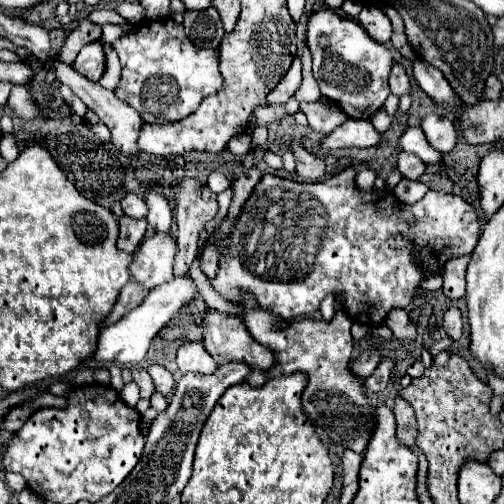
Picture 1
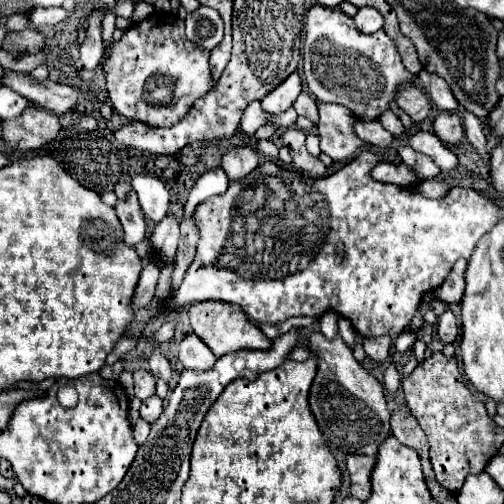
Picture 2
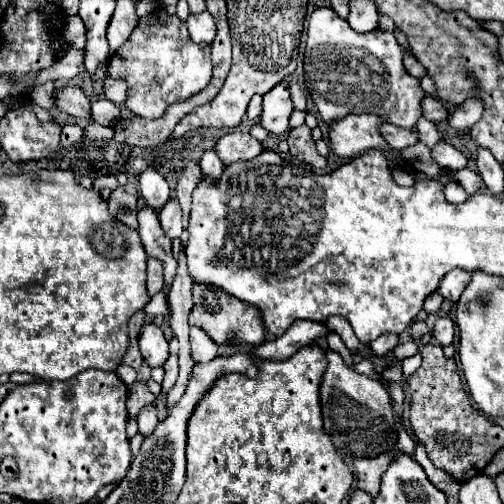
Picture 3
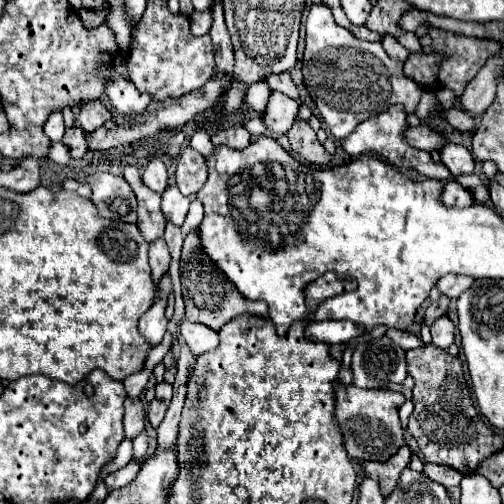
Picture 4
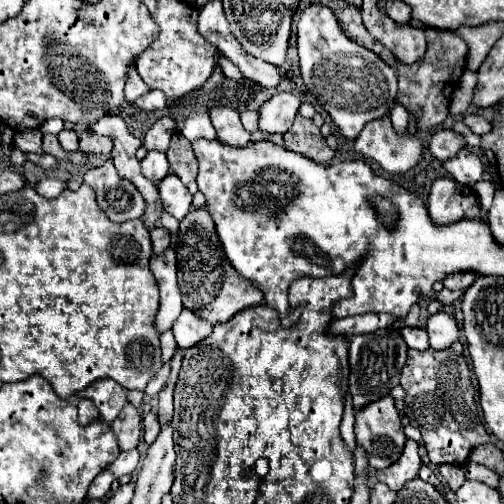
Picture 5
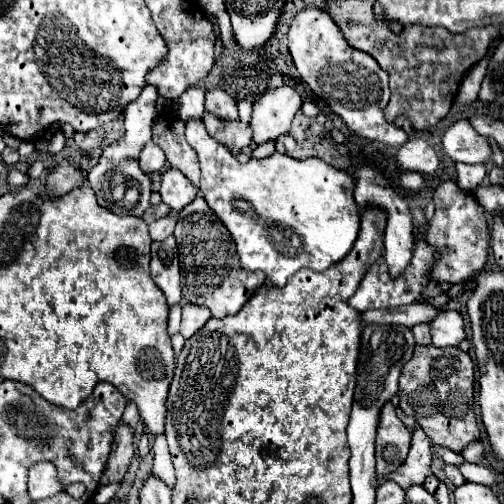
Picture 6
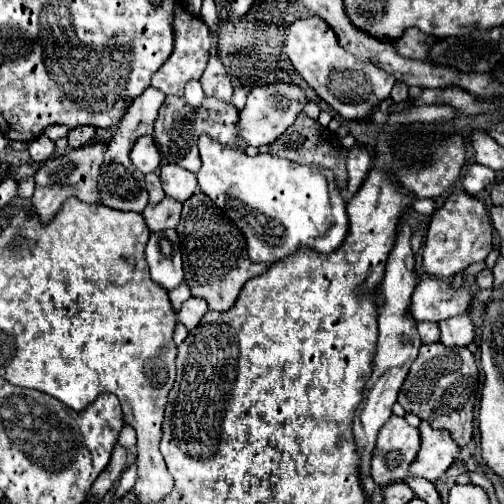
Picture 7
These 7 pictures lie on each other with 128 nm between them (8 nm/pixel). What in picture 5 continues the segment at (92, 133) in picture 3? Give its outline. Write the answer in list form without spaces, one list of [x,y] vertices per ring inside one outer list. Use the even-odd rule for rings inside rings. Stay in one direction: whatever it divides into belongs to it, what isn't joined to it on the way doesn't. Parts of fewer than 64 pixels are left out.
[[[63,129],[58,134],[58,140],[64,150],[78,150],[78,134],[74,130]]]

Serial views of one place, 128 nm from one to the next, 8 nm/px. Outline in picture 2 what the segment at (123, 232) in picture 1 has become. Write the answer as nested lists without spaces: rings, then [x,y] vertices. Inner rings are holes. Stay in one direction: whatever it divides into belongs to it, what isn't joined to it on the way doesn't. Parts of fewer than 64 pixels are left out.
[[[132,190],[126,202],[120,202],[114,206],[122,228],[124,228],[124,242],[128,246],[136,246],[138,242],[142,242],[146,238],[146,222],[144,222],[144,214],[140,212],[140,204],[138,204],[138,196]]]

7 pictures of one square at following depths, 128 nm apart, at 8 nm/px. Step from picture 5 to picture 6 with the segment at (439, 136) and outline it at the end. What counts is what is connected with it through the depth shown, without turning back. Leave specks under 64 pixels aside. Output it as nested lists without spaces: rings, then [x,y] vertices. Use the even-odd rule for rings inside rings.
[[[458,120],[446,130],[446,134],[442,136],[442,150],[454,162],[484,164],[490,160],[490,148],[486,144],[486,138],[474,132],[468,120]]]

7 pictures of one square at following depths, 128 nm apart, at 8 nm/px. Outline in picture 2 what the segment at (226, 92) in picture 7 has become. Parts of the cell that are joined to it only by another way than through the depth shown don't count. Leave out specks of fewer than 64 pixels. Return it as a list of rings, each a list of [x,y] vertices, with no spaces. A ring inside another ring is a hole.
[[[242,146],[242,148],[234,148],[230,150],[224,158],[222,158],[222,168],[228,174],[230,180],[242,180],[244,176],[248,176],[256,166],[258,166],[258,152]]]

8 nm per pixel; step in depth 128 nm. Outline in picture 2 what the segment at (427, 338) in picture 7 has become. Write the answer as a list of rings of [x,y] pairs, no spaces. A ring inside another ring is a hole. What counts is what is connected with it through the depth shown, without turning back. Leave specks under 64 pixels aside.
[[[372,336],[372,340],[364,340],[364,352],[370,362],[380,364],[390,356],[390,336]]]

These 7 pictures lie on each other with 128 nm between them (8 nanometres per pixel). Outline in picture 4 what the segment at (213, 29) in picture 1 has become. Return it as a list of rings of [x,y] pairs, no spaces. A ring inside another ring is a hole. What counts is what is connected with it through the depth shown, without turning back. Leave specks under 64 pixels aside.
[[[206,10],[206,12],[192,12],[190,14],[190,32],[194,36],[208,34],[210,26],[212,26],[212,14],[210,14],[210,10]]]

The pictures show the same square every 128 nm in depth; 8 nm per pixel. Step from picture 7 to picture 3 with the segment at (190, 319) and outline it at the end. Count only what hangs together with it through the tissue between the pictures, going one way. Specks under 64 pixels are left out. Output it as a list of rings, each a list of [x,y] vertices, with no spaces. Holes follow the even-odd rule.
[[[190,328],[190,346],[192,346],[192,360],[196,364],[210,362],[218,356],[218,346],[200,332],[200,328]]]

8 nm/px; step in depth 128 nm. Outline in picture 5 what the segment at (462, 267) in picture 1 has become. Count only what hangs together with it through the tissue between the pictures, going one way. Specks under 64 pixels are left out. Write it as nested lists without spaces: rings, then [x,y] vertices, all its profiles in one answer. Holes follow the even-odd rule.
[[[462,272],[462,274],[450,274],[444,278],[444,288],[448,290],[466,290],[474,282],[476,274],[472,272]]]

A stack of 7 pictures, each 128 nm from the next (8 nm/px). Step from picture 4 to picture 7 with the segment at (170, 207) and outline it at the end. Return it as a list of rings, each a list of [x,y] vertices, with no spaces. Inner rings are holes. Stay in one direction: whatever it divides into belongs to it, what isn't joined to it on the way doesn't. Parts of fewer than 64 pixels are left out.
[[[168,162],[162,164],[160,180],[162,180],[162,188],[164,188],[166,196],[170,196],[178,202],[186,202],[188,198],[192,198],[198,188],[196,174],[180,168],[178,164],[168,164]]]

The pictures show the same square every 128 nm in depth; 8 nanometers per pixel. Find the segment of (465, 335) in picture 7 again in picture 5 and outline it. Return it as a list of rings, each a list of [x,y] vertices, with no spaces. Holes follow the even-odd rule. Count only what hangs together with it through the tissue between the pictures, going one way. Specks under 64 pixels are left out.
[[[436,312],[434,316],[430,316],[426,330],[430,336],[430,346],[436,350],[450,348],[452,342],[456,342],[460,336],[458,324],[456,324],[454,316],[450,316],[448,312]]]

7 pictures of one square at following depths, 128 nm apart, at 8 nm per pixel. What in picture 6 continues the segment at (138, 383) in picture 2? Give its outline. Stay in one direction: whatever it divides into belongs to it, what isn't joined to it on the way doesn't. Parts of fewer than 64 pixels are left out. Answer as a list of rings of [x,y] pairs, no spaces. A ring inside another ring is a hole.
[[[120,422],[114,432],[112,454],[108,458],[108,466],[100,478],[100,484],[116,482],[116,480],[124,478],[126,468],[128,468],[130,460],[134,458],[134,440],[136,440],[134,430],[126,422]]]

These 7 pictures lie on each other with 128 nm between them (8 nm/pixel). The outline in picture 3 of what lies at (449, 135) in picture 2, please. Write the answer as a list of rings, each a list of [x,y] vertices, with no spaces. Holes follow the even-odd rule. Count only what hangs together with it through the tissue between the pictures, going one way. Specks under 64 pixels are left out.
[[[472,98],[472,100],[462,102],[454,112],[450,112],[450,116],[448,116],[446,122],[454,130],[468,130],[468,128],[472,128],[480,120],[482,112],[484,112],[482,100]]]

